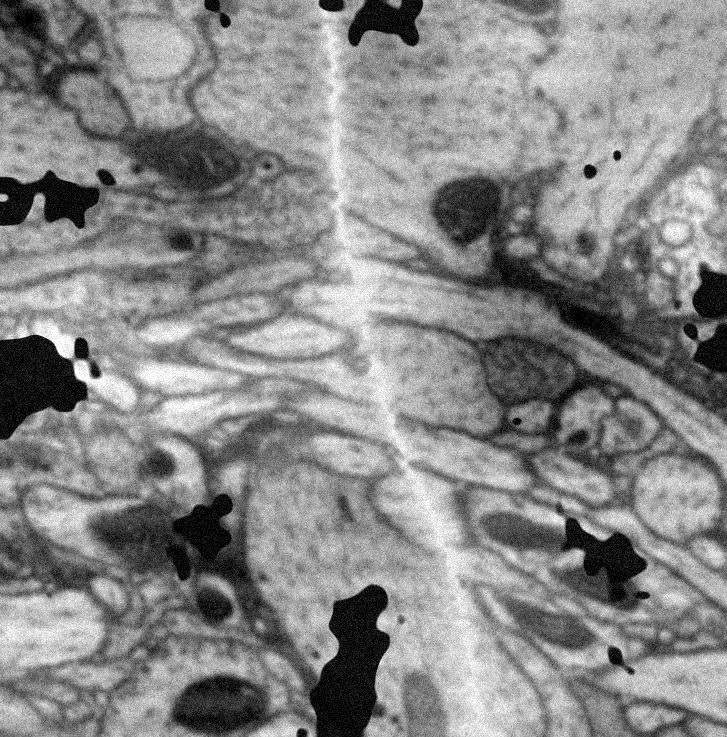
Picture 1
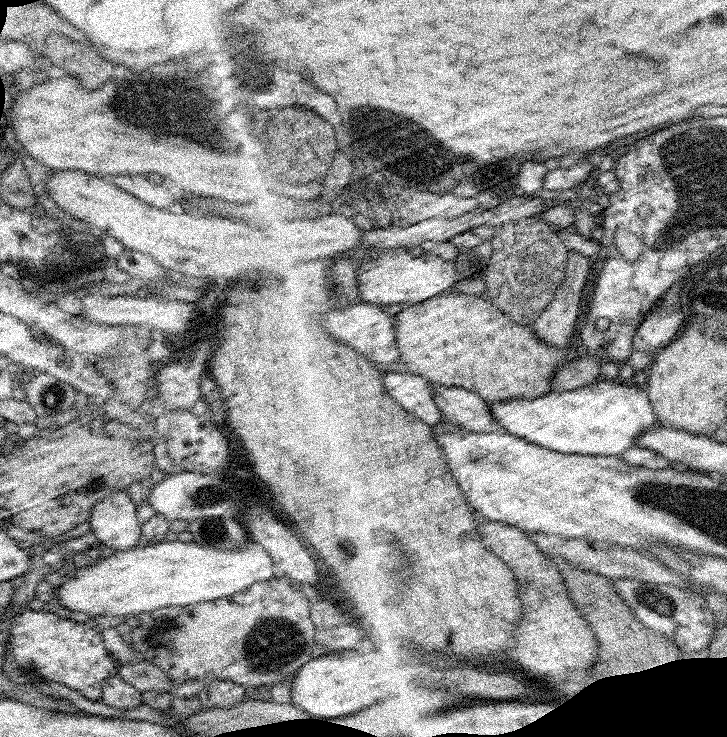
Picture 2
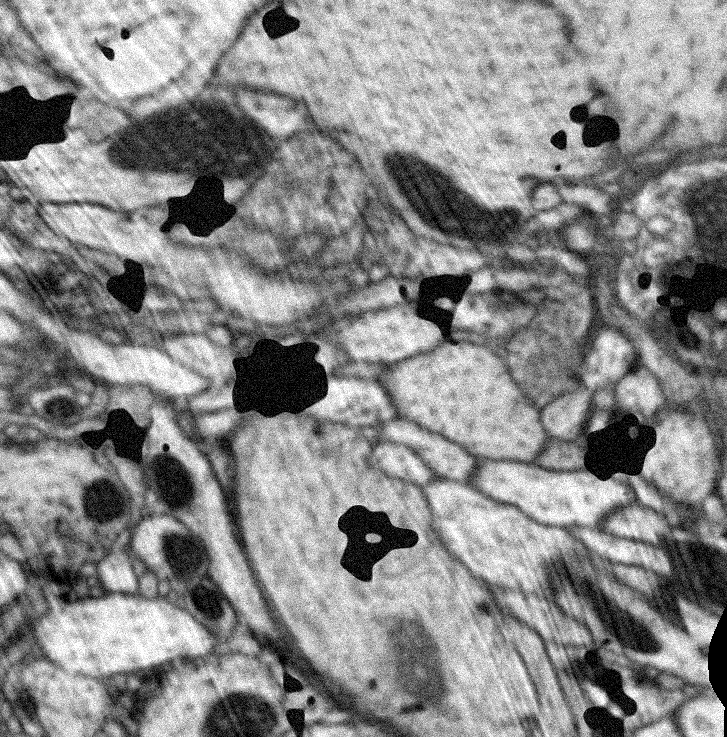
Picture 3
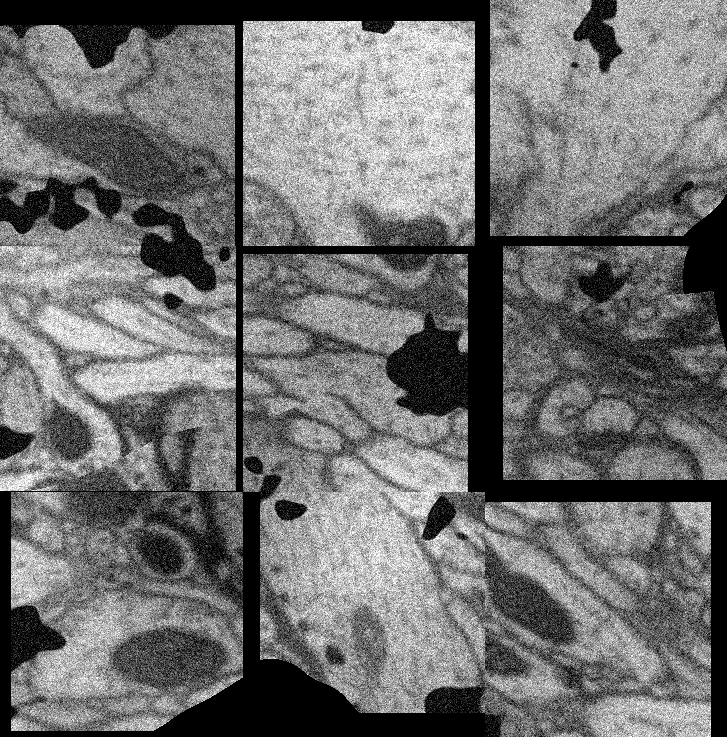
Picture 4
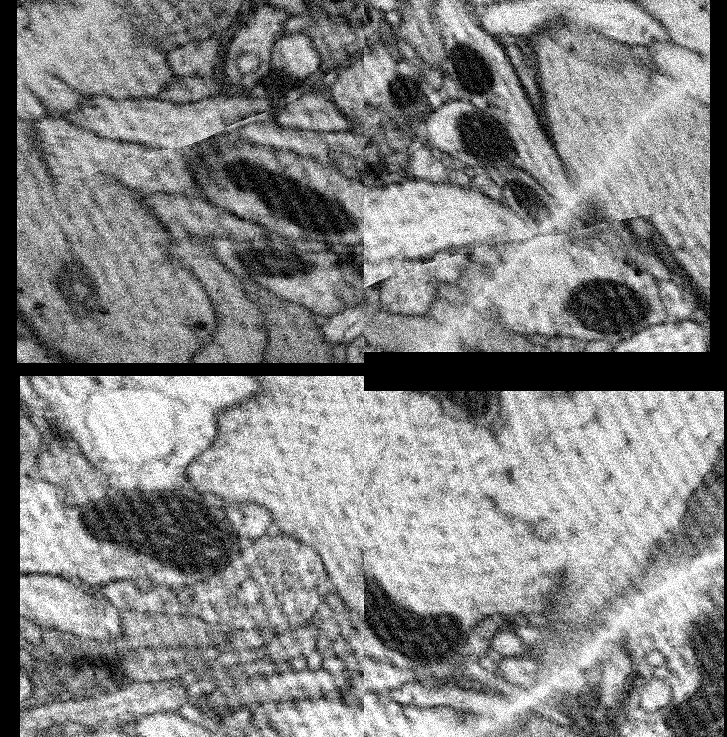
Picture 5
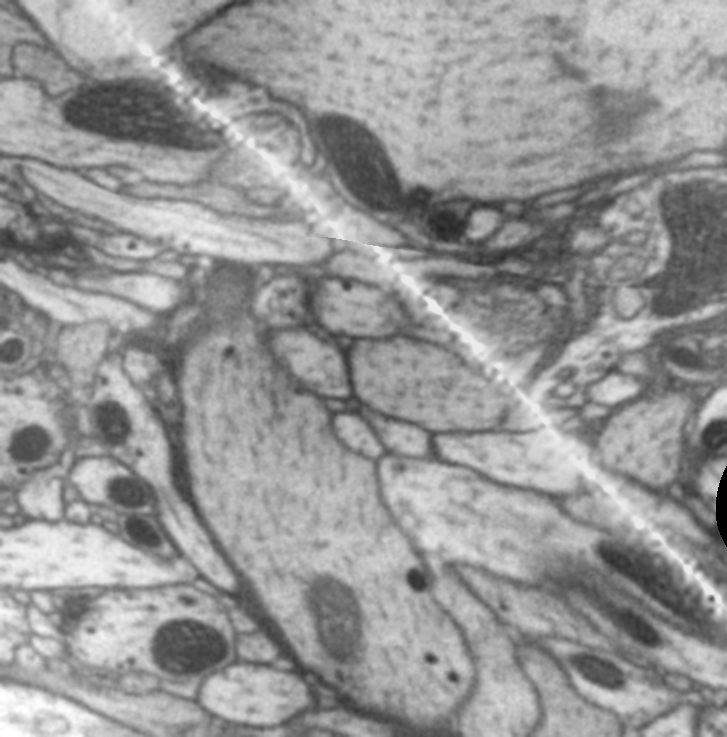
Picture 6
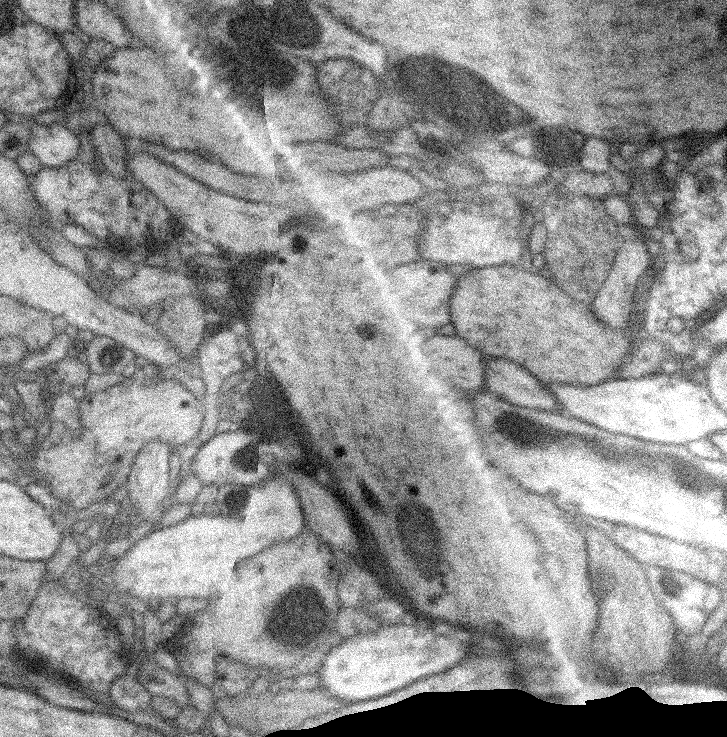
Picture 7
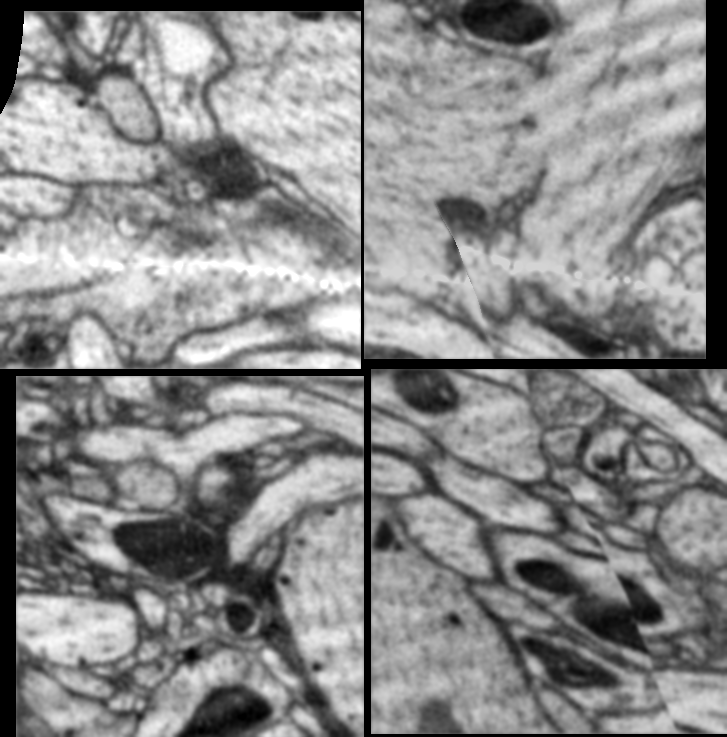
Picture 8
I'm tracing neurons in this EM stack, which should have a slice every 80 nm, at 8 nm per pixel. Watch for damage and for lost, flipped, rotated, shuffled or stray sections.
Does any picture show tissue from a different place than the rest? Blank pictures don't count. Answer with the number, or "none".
none

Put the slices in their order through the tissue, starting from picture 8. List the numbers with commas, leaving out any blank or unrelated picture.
8, 1, 4, 5, 3, 6, 2, 7

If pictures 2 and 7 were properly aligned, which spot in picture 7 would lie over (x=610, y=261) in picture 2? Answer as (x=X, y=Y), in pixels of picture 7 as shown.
(x=665, y=263)

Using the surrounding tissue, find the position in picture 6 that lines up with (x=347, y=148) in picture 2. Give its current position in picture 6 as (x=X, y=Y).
(x=308, y=151)

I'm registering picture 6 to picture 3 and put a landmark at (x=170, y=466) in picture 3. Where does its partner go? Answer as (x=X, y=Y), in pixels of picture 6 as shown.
(x=111, y=408)

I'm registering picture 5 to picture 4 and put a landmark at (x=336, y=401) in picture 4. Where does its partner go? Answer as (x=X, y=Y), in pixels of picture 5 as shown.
(x=684, y=52)

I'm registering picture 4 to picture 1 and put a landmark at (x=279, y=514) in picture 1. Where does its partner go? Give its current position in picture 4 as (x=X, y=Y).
(x=228, y=476)

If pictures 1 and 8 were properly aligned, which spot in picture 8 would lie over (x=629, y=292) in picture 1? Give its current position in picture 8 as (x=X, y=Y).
(x=634, y=325)

